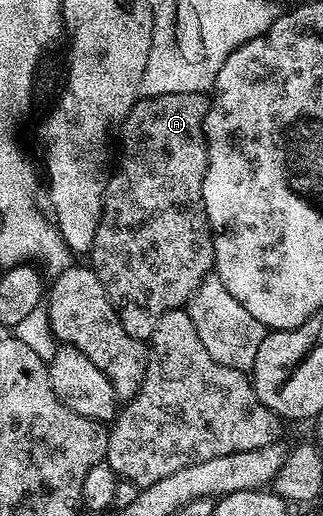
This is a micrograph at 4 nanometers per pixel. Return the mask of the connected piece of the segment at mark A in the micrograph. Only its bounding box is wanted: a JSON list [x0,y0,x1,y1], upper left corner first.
[89,94,215,340]

